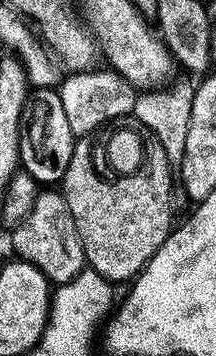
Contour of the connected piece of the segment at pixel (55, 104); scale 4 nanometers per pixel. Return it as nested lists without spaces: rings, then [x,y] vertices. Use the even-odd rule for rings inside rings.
[[[50,86],[35,89],[30,98],[25,126],[21,129],[20,162],[23,171],[34,177],[39,185],[52,186],[54,182],[59,183],[73,157],[75,141],[59,91]]]

